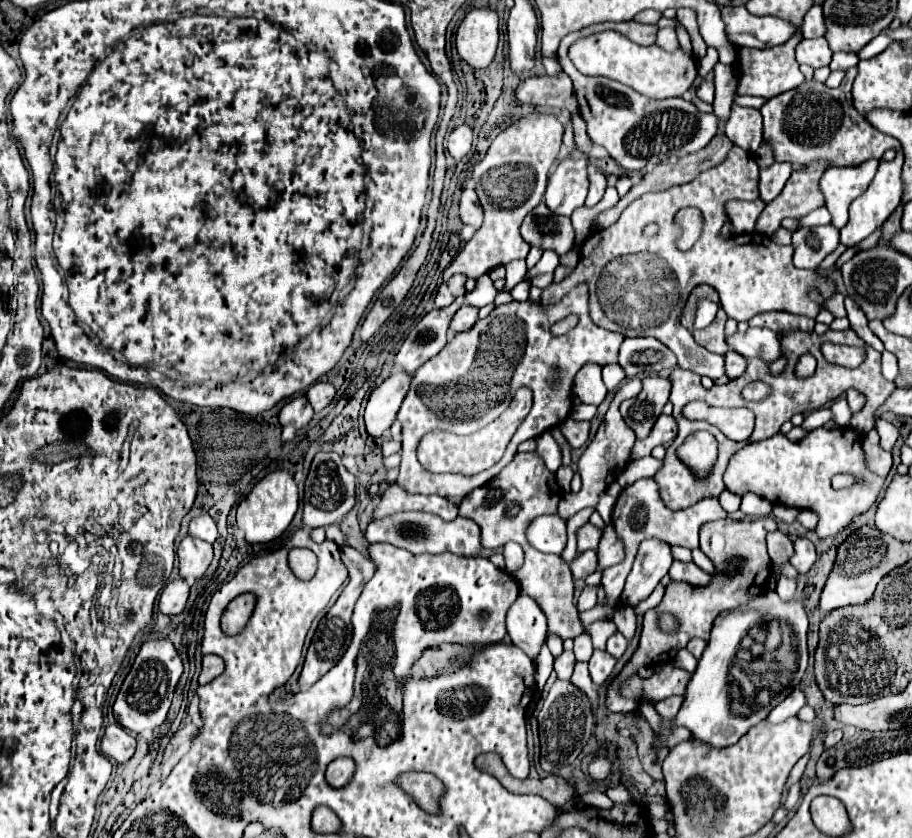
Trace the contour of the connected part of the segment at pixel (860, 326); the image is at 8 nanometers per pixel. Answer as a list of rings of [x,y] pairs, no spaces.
[[[849,296],[845,298],[845,310],[847,310],[847,318],[849,318],[849,322],[851,322],[851,328],[857,332],[857,336],[863,338],[867,346],[875,348],[877,352],[883,352],[883,350],[885,350],[885,348],[883,348],[883,342],[869,330],[869,326],[867,326],[867,316],[861,312],[861,308],[857,308],[857,304],[853,304],[853,300],[851,300]]]

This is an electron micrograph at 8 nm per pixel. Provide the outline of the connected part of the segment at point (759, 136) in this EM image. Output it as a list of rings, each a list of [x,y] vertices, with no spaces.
[[[737,104],[731,106],[731,116],[725,124],[727,138],[745,148],[747,152],[755,152],[763,142],[763,128],[761,128],[761,114],[755,108],[741,108]]]

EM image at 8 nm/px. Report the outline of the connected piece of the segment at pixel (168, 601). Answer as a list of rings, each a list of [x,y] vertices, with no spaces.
[[[179,576],[163,588],[159,598],[159,612],[167,616],[177,616],[183,612],[187,598],[189,598],[189,584],[185,584],[185,580],[181,580]]]

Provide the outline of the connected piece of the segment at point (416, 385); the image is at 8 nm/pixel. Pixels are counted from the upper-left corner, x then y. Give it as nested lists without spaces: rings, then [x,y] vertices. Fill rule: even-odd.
[[[577,284],[573,290],[569,290],[569,294],[565,294],[559,302],[555,304],[541,304],[541,302],[509,302],[503,306],[497,306],[485,320],[477,320],[477,324],[467,330],[467,332],[459,332],[451,338],[451,342],[431,360],[427,360],[411,378],[411,388],[401,404],[401,410],[397,414],[397,420],[403,424],[403,448],[401,448],[401,466],[399,466],[399,478],[397,484],[411,492],[411,494],[437,494],[437,496],[445,496],[445,498],[463,498],[467,496],[471,490],[483,486],[485,482],[493,479],[505,464],[509,464],[513,460],[513,456],[517,454],[517,444],[529,438],[537,438],[541,436],[545,430],[559,426],[571,412],[571,388],[573,388],[573,378],[577,374],[577,370],[585,364],[585,362],[597,362],[601,366],[605,364],[613,364],[617,362],[617,352],[619,346],[623,342],[623,336],[619,332],[609,332],[599,328],[597,324],[593,324],[591,316],[589,316],[589,288],[587,284]],[[567,314],[577,314],[579,316],[579,324],[567,332],[565,336],[553,336],[549,332],[549,326],[555,324],[557,320],[563,320]],[[519,386],[529,386],[535,394],[535,402],[531,408],[531,414],[521,422],[521,426],[517,428],[515,436],[511,438],[511,444],[505,452],[505,456],[499,460],[499,464],[495,464],[493,468],[489,468],[484,472],[474,476],[460,476],[459,474],[432,474],[425,472],[425,468],[421,468],[415,450],[417,444],[421,440],[421,436],[425,432],[429,432],[431,428],[445,428],[449,432],[455,434],[471,434],[477,432],[479,428],[487,426],[487,422],[493,422],[511,402],[513,392]]]

